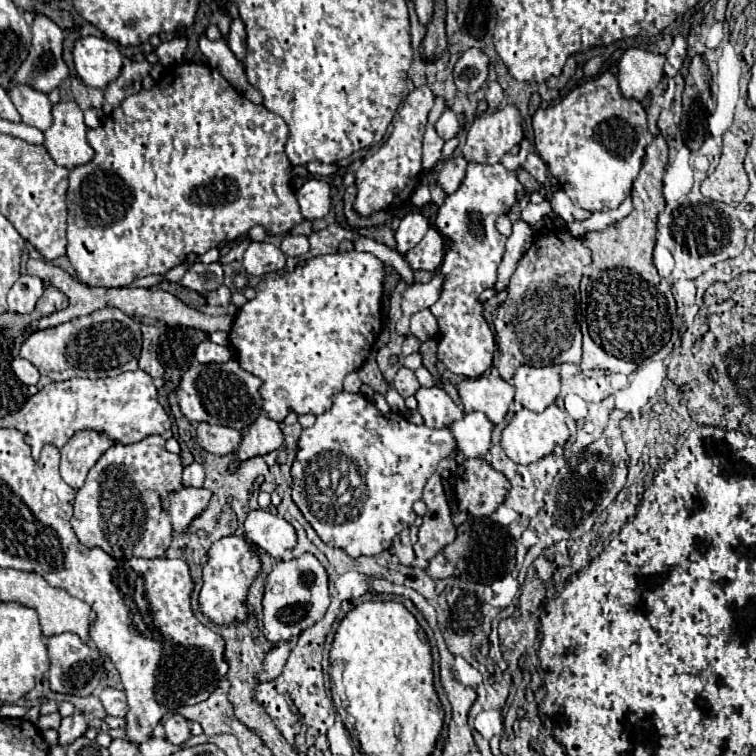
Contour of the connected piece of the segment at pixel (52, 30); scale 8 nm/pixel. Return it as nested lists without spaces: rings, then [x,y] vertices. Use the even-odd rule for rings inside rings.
[[[36,15],[34,25],[32,25],[32,47],[30,53],[26,57],[26,61],[18,67],[16,75],[12,77],[10,85],[28,85],[40,93],[50,93],[52,89],[60,87],[60,83],[70,77],[70,69],[62,59],[62,41],[64,41],[64,33],[62,29],[50,21],[44,15]]]

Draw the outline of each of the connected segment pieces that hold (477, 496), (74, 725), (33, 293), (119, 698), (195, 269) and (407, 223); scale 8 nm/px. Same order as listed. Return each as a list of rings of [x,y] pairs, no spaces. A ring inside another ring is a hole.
[[[468,459],[456,469],[456,497],[458,497],[458,507],[462,511],[472,513],[474,517],[488,517],[492,515],[498,505],[504,503],[508,495],[508,479],[502,473],[496,473],[492,465],[484,459]]]
[[[74,713],[70,717],[64,717],[58,727],[58,745],[70,745],[78,737],[86,733],[86,717],[82,713]]]
[[[20,275],[8,293],[8,305],[14,313],[30,313],[42,295],[42,281],[32,275]]]
[[[106,687],[98,693],[104,709],[108,715],[112,717],[124,717],[128,707],[126,707],[126,695],[124,691],[118,691],[118,689],[112,689],[112,687]]]
[[[194,263],[192,269],[186,271],[180,283],[198,293],[210,293],[216,291],[222,285],[222,281],[224,281],[224,271],[220,263],[210,263],[210,265]]]
[[[422,213],[406,215],[396,231],[396,251],[404,257],[412,247],[420,243],[426,231],[428,231],[428,221]]]

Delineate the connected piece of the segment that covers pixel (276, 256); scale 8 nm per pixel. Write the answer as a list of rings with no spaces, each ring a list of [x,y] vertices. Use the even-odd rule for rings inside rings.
[[[250,243],[244,251],[242,267],[248,275],[268,275],[284,269],[286,255],[272,243]]]

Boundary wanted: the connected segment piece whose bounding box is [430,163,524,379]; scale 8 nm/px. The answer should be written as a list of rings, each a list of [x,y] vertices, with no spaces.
[[[496,163],[496,165],[468,165],[466,177],[464,177],[460,189],[456,193],[448,195],[438,209],[436,229],[448,239],[448,249],[446,249],[446,255],[444,255],[444,261],[442,261],[442,267],[440,267],[440,275],[444,277],[442,293],[440,293],[438,301],[430,307],[430,311],[438,319],[438,327],[440,327],[438,359],[446,365],[448,371],[452,371],[456,375],[476,379],[476,377],[482,377],[492,367],[496,343],[494,343],[494,331],[488,327],[488,323],[482,315],[484,307],[482,307],[480,295],[482,295],[484,289],[488,289],[496,283],[496,279],[498,279],[496,269],[498,269],[498,265],[502,261],[502,255],[504,255],[506,237],[498,233],[494,223],[500,215],[510,211],[510,207],[520,199],[522,193],[524,193],[524,189],[522,189],[516,173],[508,171],[500,163]]]

